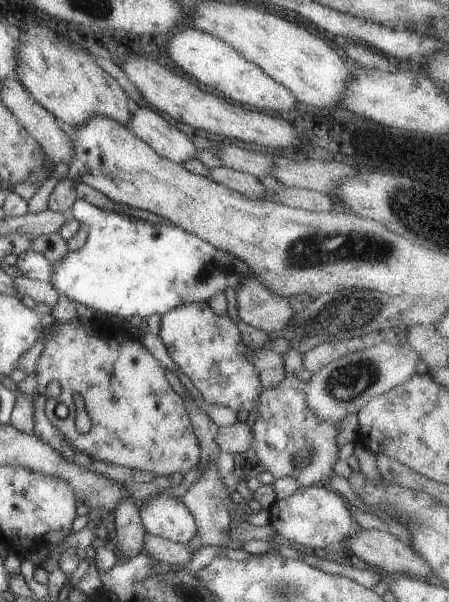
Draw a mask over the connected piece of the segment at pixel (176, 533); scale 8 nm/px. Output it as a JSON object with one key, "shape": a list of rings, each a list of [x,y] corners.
{"shape":[[[151,494],[139,507],[145,533],[185,545],[196,535],[193,515],[177,497]]]}

